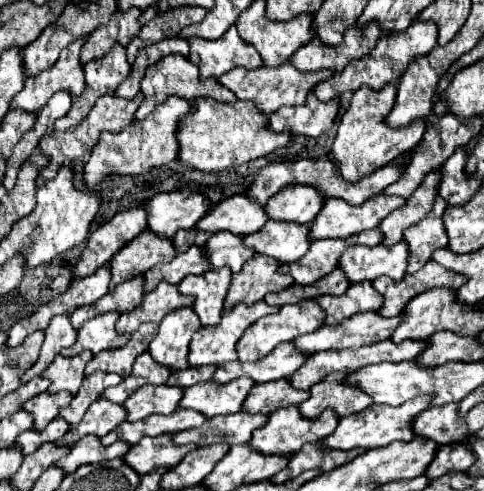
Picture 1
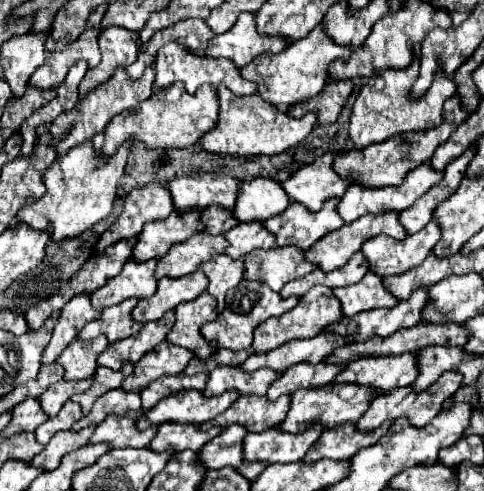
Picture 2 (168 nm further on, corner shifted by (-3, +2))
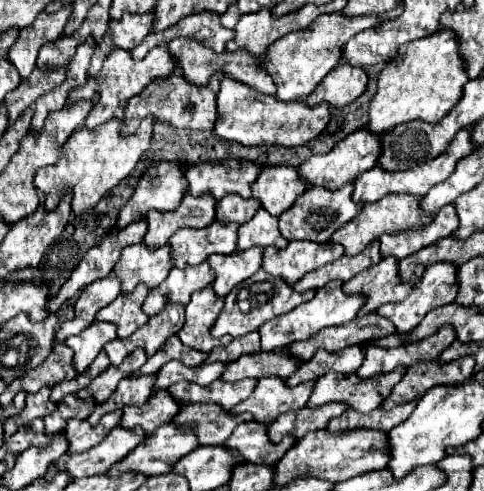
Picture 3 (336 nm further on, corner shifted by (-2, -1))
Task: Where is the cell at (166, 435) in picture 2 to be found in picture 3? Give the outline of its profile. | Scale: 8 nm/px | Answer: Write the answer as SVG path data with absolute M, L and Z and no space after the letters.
M200 403L182 407L172 419L180 429L194 427L198 445L222 445L242 421L250 421L250 415L230 415L228 411L222 411L222 407L206 407Z

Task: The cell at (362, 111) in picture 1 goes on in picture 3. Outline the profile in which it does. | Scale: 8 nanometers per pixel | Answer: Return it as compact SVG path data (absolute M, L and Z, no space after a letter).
M440 29L434 35L410 41L406 43L406 47L400 47L398 59L390 61L378 75L378 89L368 109L368 131L374 135L382 135L394 129L396 125L408 123L414 119L420 119L426 123L440 123L450 111L450 107L454 107L454 103L458 103L458 99L462 97L462 89L466 83L468 83L468 77L464 71L464 63L458 55L458 45L450 29Z

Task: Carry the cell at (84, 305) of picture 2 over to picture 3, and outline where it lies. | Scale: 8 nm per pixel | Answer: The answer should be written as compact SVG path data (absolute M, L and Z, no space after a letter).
M114 275L90 283L82 291L82 295L78 297L78 301L74 303L74 315L76 317L70 319L70 321L64 321L62 329L56 333L56 343L64 343L70 335L78 335L88 325L92 325L94 315L102 307L106 307L108 303L112 303L118 295L120 295L120 287L118 287L118 279Z

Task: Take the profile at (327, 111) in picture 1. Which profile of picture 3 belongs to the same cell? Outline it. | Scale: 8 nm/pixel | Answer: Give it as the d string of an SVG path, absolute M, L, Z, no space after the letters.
M338 63L338 67L330 71L326 79L322 79L322 83L314 89L314 95L310 95L304 103L310 107L320 103L328 103L332 107L346 107L364 93L366 83L366 71L350 67L348 63Z

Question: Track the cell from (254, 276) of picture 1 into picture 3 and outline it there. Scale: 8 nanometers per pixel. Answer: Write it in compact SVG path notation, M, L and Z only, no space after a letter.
M290 241L286 249L266 247L262 269L278 279L284 279L288 285L294 285L306 273L332 263L342 257L342 247L326 247L310 241Z

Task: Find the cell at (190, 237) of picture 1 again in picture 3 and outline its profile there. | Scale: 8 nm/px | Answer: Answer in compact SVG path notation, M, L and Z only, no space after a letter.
M228 195L226 199L216 203L216 221L218 223L246 223L254 217L254 213L258 211L258 203L254 203L254 199L238 199L238 195Z

